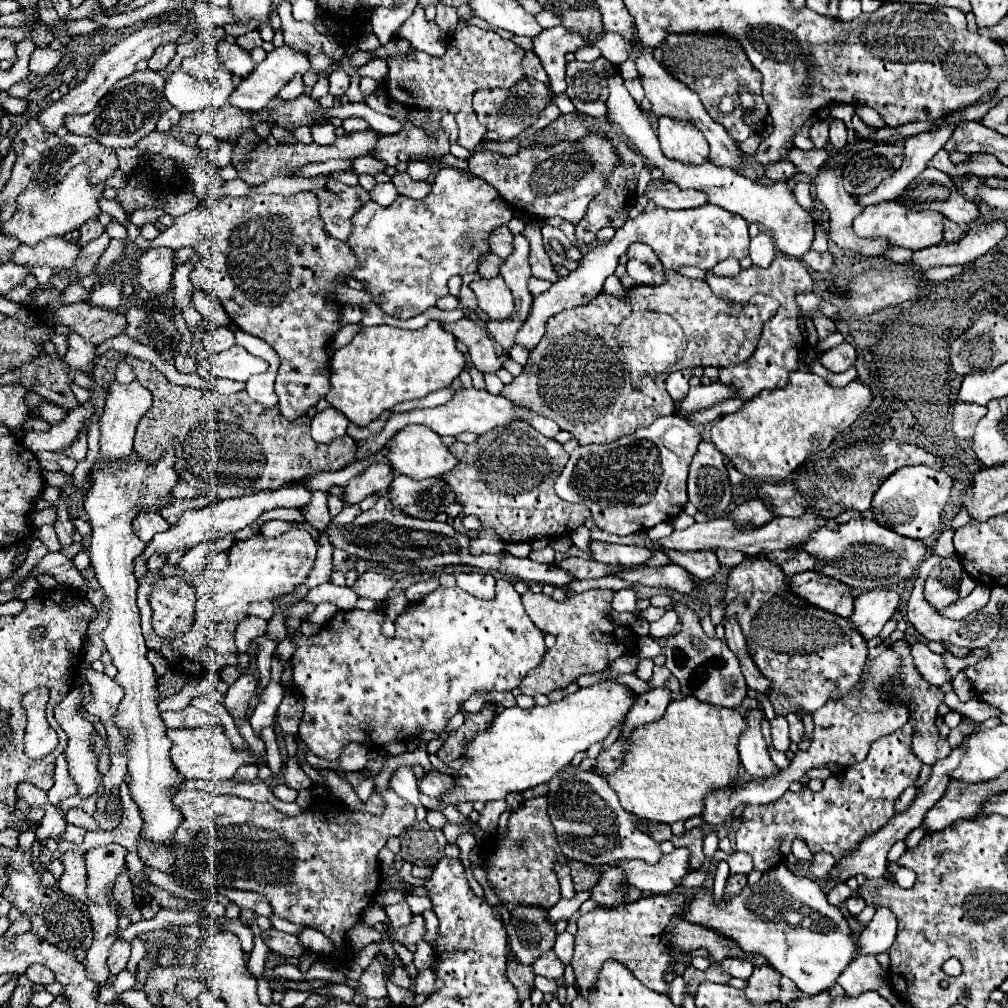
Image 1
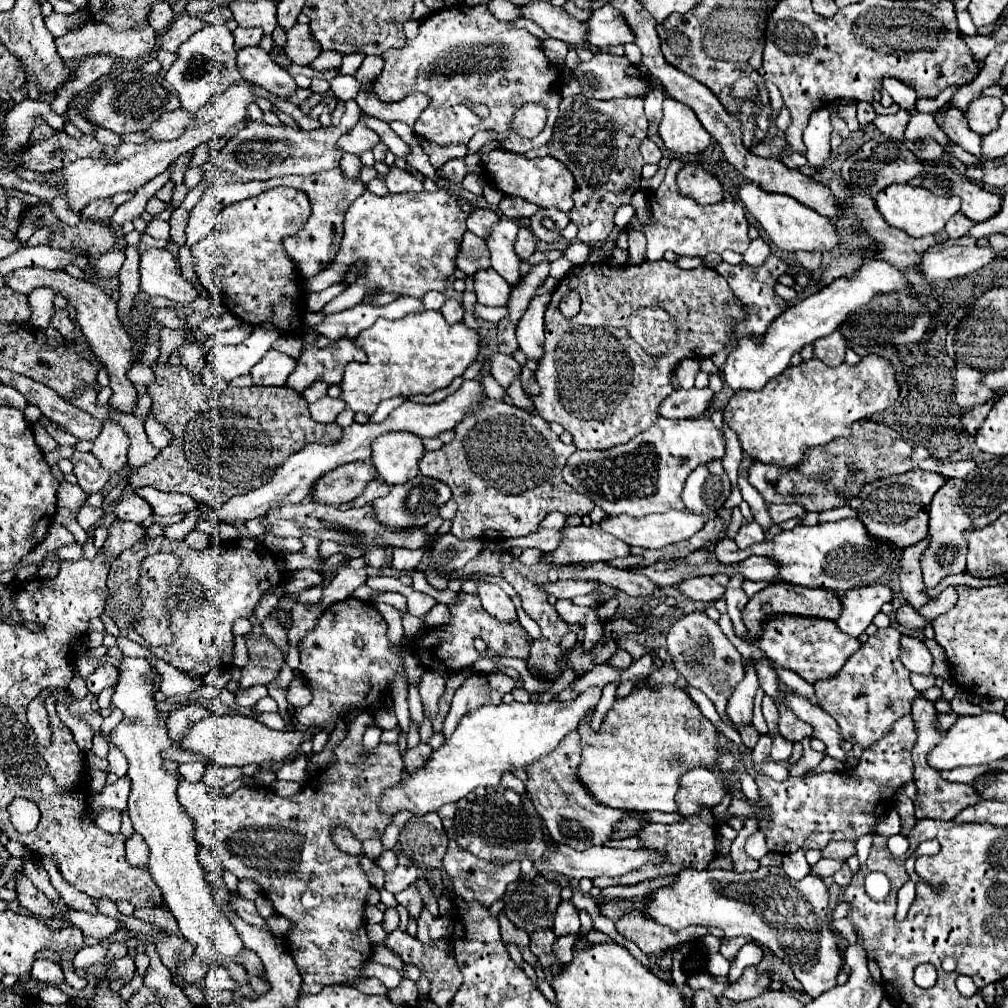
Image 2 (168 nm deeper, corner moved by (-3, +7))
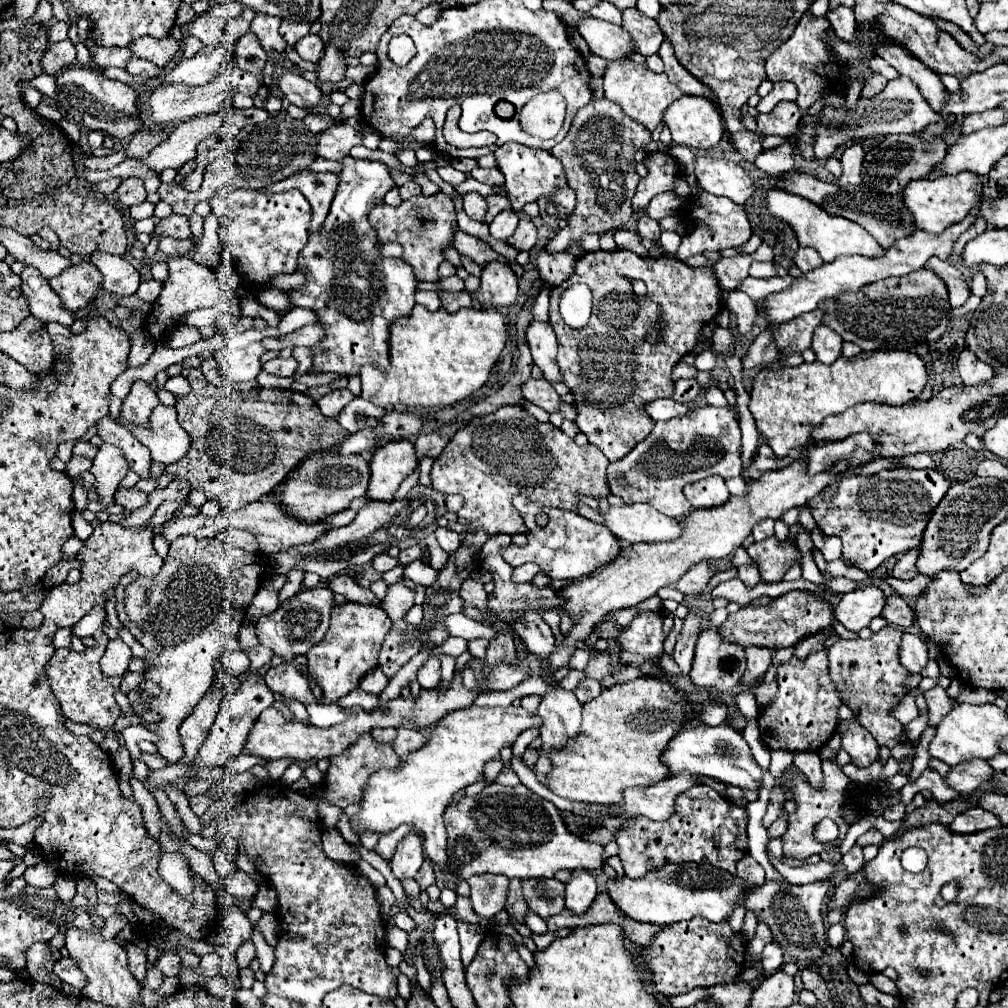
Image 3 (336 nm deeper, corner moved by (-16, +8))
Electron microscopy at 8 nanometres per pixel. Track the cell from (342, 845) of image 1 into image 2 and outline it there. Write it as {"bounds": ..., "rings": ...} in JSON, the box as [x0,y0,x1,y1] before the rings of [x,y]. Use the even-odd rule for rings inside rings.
{"bounds":[177,713,403,995],"rings":[[[359,713],[357,719],[349,723],[347,737],[333,749],[333,761],[327,765],[327,771],[309,779],[309,783],[293,797],[279,797],[271,789],[245,785],[233,795],[223,795],[201,781],[179,781],[177,797],[193,821],[196,842],[207,845],[217,863],[237,879],[255,881],[273,903],[275,911],[291,921],[291,931],[285,941],[303,979],[299,995],[317,995],[325,985],[353,985],[355,979],[365,979],[363,965],[371,959],[371,941],[365,933],[365,893],[371,885],[359,867],[359,857],[339,851],[331,841],[331,829],[337,825],[351,829],[359,841],[365,841],[379,837],[393,819],[379,813],[377,805],[381,791],[401,781],[403,761],[397,743],[379,743],[371,753],[367,753],[367,757],[363,757],[363,733],[371,721],[371,715]]]}

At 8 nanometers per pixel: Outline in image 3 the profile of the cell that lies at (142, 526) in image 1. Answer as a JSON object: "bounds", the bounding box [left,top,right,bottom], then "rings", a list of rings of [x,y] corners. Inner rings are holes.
{"bounds":[114,488,148,512],"rings":[[[118,488],[114,500],[116,500],[116,504],[120,504],[124,510],[134,512],[134,510],[142,508],[142,506],[148,502],[148,494],[138,492],[138,490],[134,490],[134,488],[128,488],[128,490],[126,490],[126,488]]]}

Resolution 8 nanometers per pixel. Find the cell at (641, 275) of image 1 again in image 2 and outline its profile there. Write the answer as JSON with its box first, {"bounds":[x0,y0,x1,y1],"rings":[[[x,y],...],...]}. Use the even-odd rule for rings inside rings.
{"bounds":[627,229,645,263],"rings":[[[627,229],[629,235],[629,263],[643,263],[645,253],[645,235],[637,229]]]}

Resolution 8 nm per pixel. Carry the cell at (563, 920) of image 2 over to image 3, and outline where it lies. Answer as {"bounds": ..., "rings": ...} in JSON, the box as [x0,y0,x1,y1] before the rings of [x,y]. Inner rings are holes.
{"bounds":[566,872,596,916],"rings":[[[572,872],[572,880],[566,884],[566,908],[576,916],[582,916],[596,898],[596,880],[590,872]]]}

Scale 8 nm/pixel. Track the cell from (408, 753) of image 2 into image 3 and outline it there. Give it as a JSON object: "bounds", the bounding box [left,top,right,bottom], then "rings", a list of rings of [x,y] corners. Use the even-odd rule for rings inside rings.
{"bounds":[394,728,428,756],"rings":[[[400,728],[398,736],[394,740],[394,750],[398,756],[408,756],[408,752],[414,752],[418,748],[424,746],[424,742],[428,742],[428,738],[416,730],[406,730]]]}

